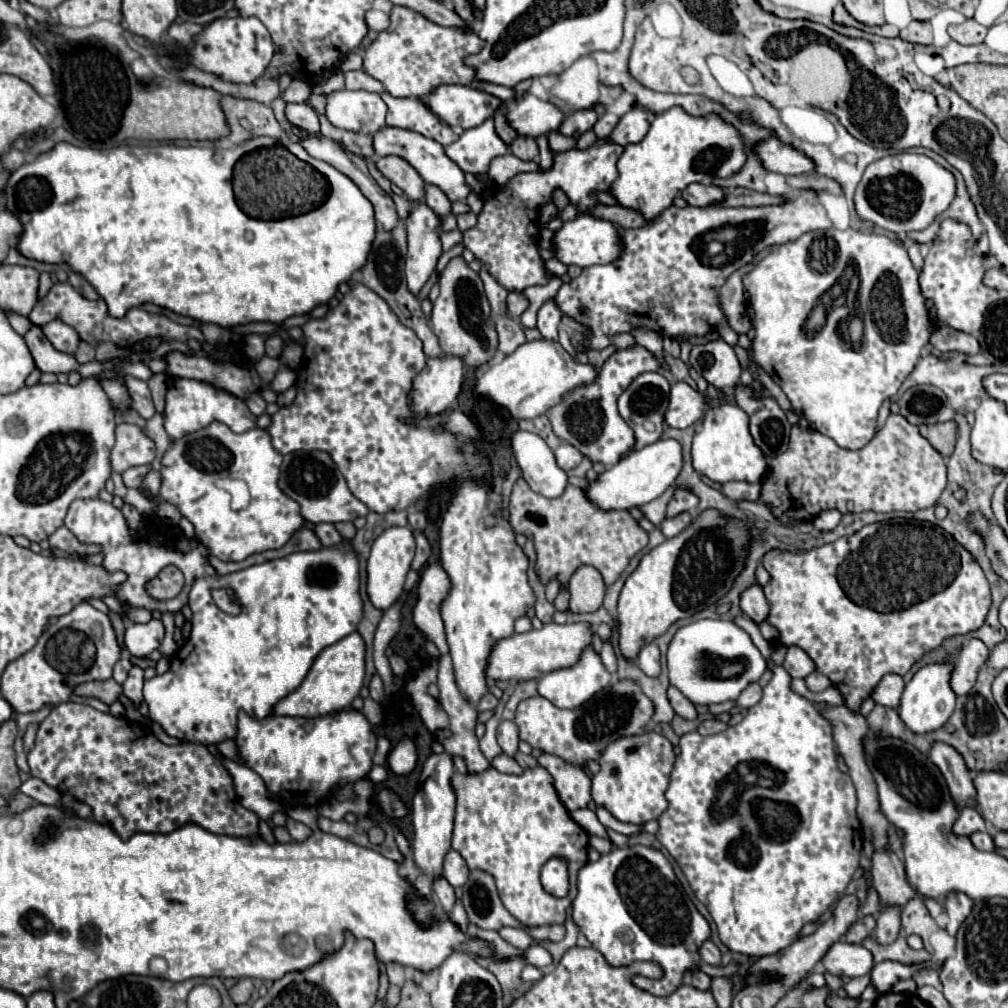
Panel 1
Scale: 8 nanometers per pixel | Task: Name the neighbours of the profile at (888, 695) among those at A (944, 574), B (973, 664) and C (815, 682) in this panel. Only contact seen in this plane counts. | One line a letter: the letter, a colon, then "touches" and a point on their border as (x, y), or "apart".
A: touches (881, 678)
B: apart
C: apart

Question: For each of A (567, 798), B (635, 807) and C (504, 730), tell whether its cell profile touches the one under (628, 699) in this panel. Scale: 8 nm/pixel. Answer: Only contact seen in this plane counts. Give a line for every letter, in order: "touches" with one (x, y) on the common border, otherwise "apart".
A: touches (563, 759)
B: touches (618, 737)
C: touches (518, 730)

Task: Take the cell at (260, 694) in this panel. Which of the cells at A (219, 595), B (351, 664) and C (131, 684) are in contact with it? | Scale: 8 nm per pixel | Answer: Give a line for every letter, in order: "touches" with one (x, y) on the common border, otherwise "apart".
A: touches (218, 606)
B: touches (310, 668)
C: touches (141, 691)

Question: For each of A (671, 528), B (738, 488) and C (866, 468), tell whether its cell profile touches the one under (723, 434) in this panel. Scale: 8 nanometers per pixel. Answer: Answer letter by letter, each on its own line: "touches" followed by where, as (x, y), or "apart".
A: apart
B: touches (742, 480)
C: touches (767, 471)

